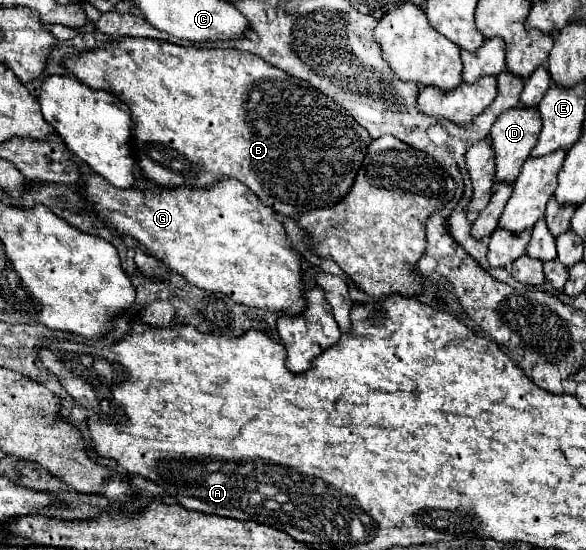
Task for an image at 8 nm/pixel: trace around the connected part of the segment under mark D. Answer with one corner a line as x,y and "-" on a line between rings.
510,108
510,112
502,112
490,130
492,146
496,152
496,180
500,182
514,182
522,170
522,164
530,156
534,144
538,142
542,120
538,120
538,108

